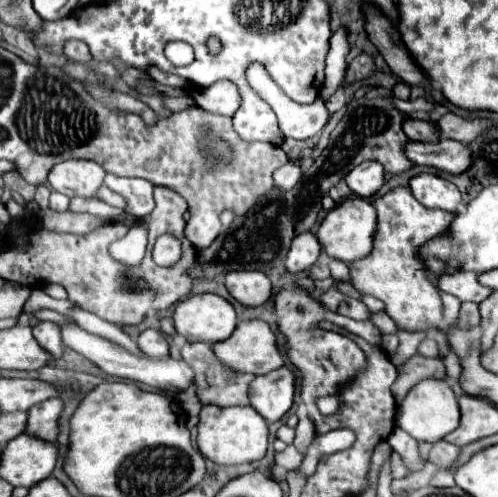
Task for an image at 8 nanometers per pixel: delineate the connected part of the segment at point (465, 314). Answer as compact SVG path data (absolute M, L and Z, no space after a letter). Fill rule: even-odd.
M466 302L462 304L460 312L458 312L458 318L456 318L456 328L462 328L462 330L470 330L470 328L476 328L480 326L480 314L478 314L478 304L472 304L472 302Z

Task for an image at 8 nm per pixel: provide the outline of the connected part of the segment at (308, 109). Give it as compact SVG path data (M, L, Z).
M252 64L246 72L250 86L272 106L278 116L280 130L286 138L308 140L314 138L330 120L326 100L322 96L316 98L312 104L296 104L290 100L266 74L260 64Z

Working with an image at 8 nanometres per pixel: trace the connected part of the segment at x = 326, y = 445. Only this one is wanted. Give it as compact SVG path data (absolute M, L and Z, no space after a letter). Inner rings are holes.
M330 430L326 434L316 434L308 452L306 452L306 456L304 456L304 460L302 460L300 470L306 476L310 476L316 470L316 464L324 454L340 452L340 450L352 446L352 442L354 442L352 430Z

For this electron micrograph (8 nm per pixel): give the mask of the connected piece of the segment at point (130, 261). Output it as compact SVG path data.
M120 214L118 218L114 218L114 222L128 226L128 234L112 242L108 252L118 264L134 268L140 264L146 252L146 222L144 218L132 218L132 214Z

